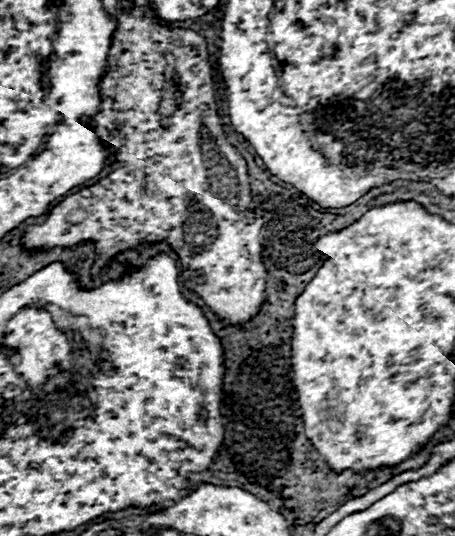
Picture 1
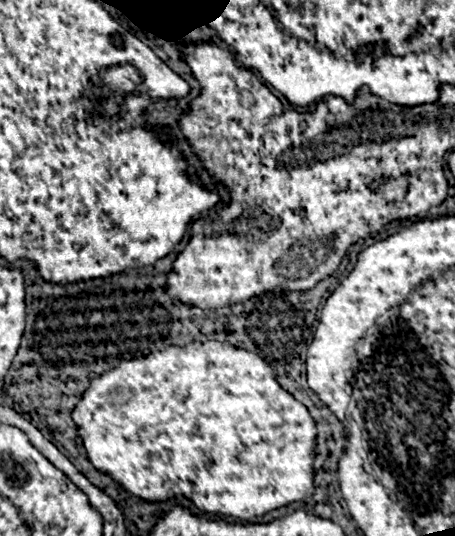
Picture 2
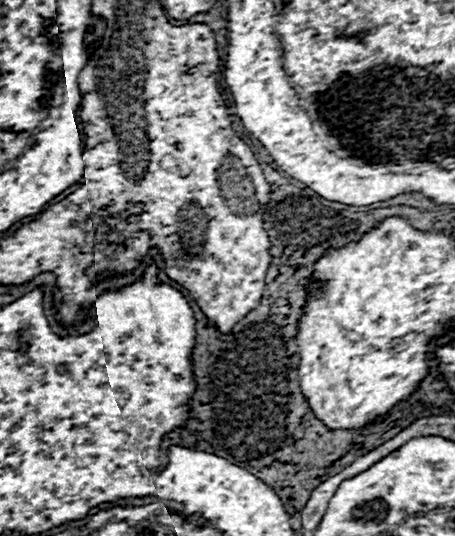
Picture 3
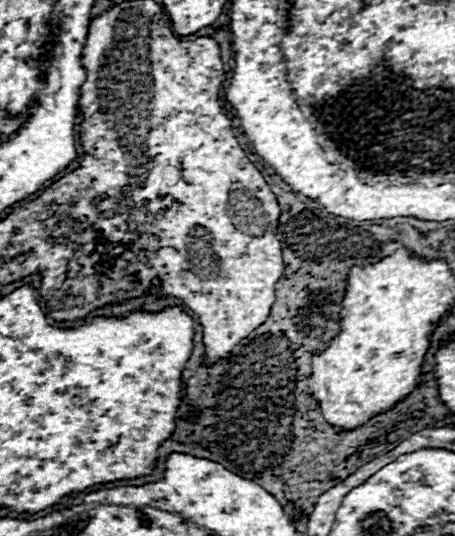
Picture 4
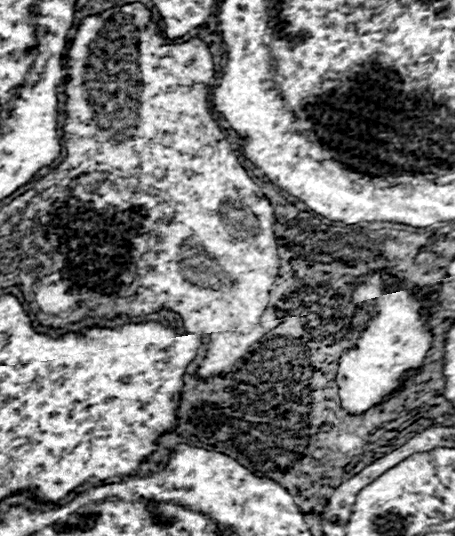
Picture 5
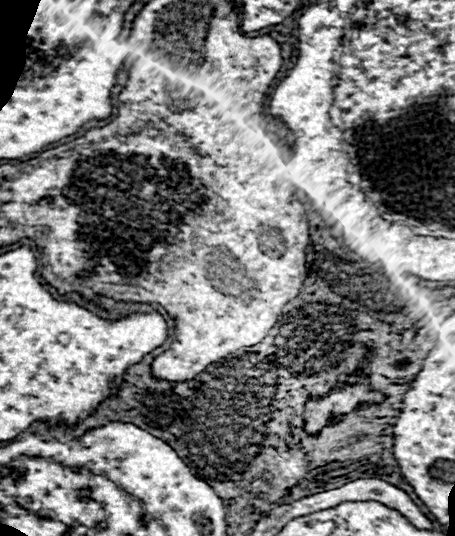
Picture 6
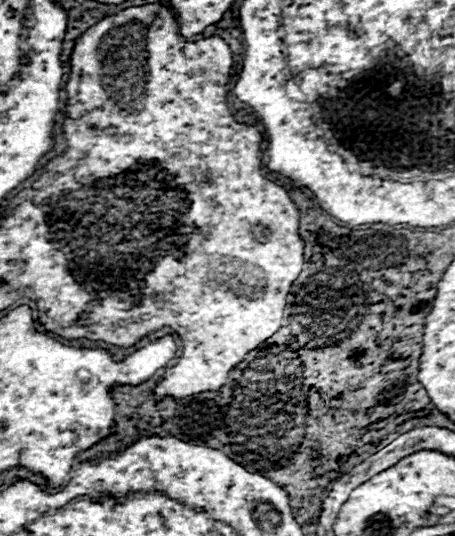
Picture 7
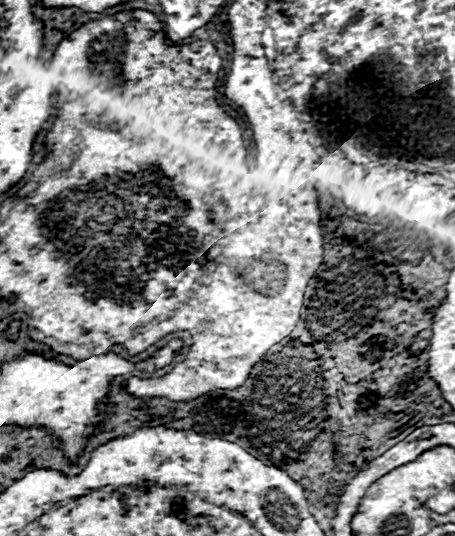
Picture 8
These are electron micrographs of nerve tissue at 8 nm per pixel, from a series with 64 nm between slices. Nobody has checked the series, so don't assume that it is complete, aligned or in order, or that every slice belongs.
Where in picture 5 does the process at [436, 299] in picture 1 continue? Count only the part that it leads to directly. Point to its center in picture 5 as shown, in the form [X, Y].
[397, 340]

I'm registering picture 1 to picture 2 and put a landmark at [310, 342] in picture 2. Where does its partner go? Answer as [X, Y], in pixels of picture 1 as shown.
[309, 199]

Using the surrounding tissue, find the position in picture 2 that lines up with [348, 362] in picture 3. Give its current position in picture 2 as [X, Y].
[153, 414]

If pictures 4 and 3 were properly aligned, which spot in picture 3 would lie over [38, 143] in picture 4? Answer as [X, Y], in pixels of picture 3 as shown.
[42, 156]

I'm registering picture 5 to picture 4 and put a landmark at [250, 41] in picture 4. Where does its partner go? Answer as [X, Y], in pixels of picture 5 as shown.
[238, 43]

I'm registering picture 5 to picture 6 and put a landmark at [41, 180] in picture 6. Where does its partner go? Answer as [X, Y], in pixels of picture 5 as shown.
[6, 233]

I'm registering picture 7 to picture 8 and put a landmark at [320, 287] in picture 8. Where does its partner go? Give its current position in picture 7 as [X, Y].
[305, 292]

